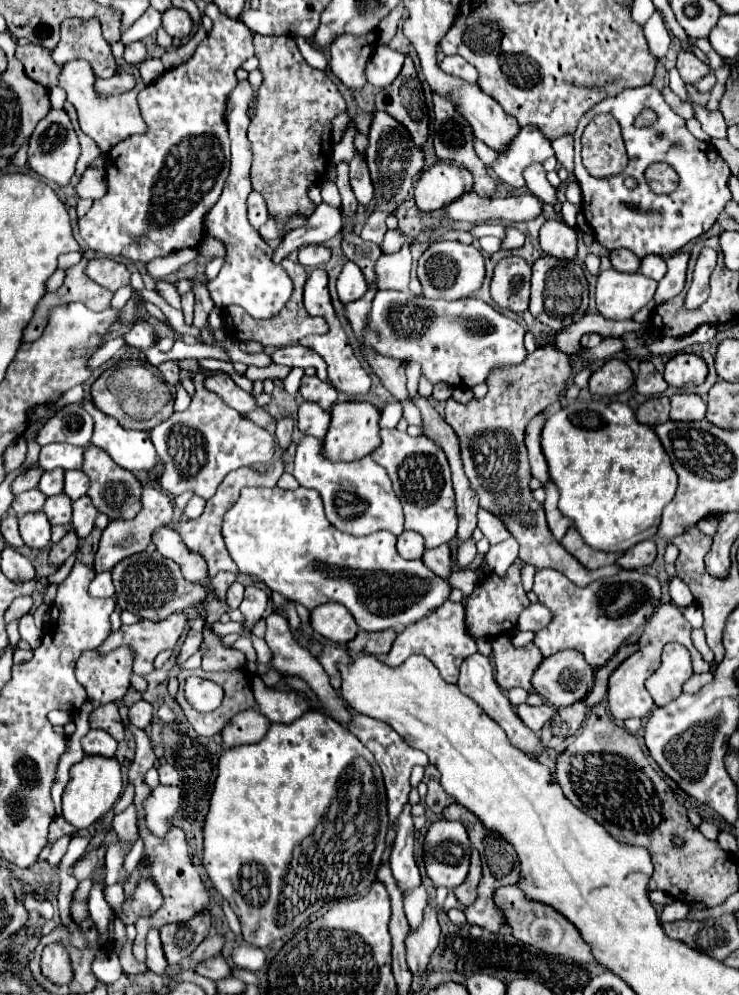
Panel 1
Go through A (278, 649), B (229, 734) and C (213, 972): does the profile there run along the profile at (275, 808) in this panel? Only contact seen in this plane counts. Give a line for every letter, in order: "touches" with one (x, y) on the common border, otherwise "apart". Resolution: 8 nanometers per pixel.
A: touches (336, 720)
B: touches (250, 743)
C: apart

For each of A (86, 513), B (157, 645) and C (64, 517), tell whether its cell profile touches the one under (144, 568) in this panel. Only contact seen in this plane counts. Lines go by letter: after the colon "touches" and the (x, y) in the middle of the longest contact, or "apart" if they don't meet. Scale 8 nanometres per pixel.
A: apart
B: touches (163, 619)
C: apart

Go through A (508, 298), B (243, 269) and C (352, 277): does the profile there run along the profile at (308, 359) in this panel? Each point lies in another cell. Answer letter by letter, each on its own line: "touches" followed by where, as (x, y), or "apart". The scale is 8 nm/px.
A: apart
B: apart
C: apart

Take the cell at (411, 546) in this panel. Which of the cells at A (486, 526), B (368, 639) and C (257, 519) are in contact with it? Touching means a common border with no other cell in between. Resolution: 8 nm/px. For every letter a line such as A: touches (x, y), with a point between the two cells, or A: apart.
A: apart
B: apart
C: touches (401, 555)

